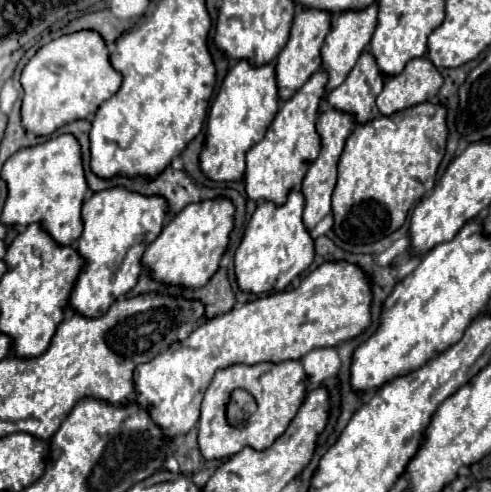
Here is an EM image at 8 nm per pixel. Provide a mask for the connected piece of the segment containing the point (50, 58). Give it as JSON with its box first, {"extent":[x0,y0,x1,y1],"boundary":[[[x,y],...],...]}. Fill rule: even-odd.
{"extent":[20,30,122,136],"boundary":[[[80,30],[44,44],[24,66],[20,82],[24,88],[22,124],[28,132],[46,136],[72,120],[92,118],[98,106],[116,94],[122,74],[110,64],[104,38],[96,30]]]}

